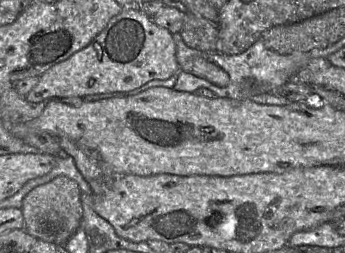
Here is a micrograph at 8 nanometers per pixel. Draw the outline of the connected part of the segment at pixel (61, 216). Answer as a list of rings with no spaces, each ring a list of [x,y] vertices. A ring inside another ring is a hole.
[[[58,176],[35,187],[23,199],[24,229],[28,232],[49,228],[49,230],[55,230],[56,233],[58,233],[58,229],[61,229],[73,235],[81,226],[83,216],[81,194],[77,182],[66,176]]]

